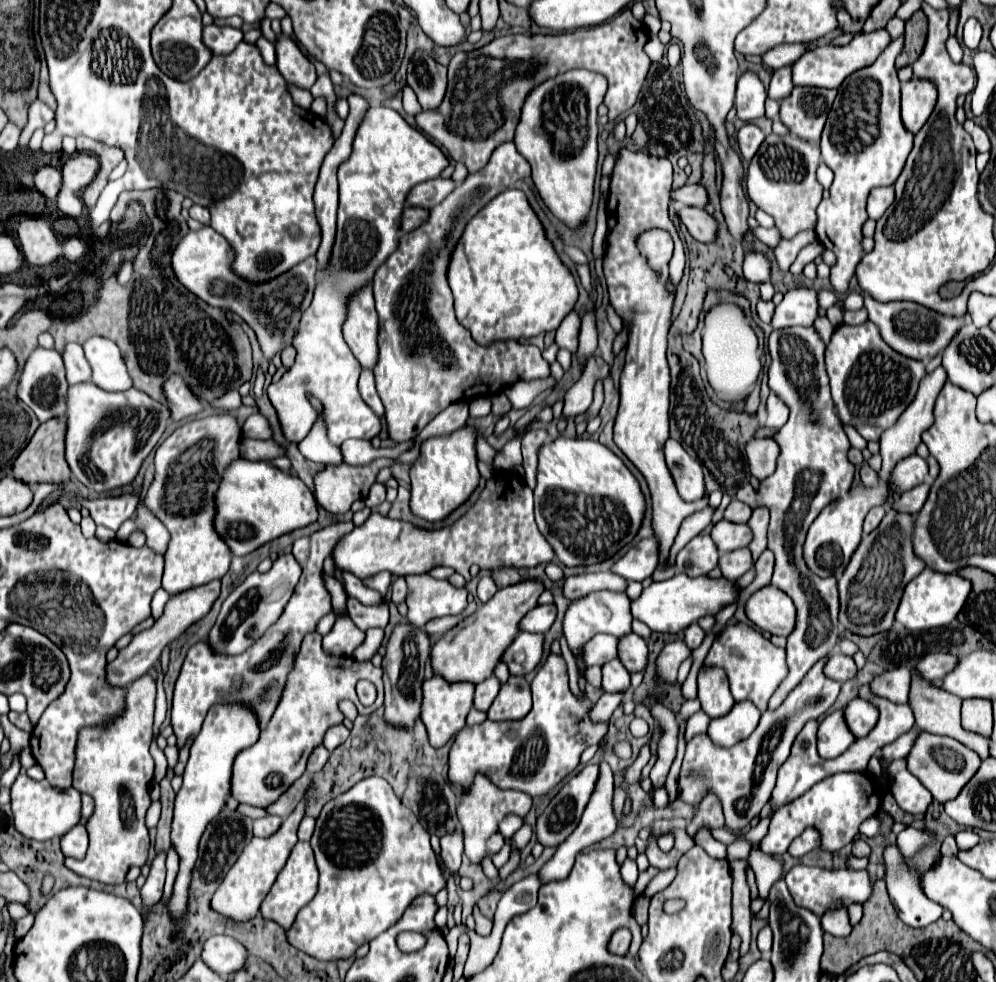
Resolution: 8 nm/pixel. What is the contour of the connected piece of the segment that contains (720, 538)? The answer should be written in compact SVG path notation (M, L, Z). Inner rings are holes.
M720 520L718 524L714 524L710 536L720 552L732 552L744 548L752 540L752 532L746 524L734 524L728 520Z

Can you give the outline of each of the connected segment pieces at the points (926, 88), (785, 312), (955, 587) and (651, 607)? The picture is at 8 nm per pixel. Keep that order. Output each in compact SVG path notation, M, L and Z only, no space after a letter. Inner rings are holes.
M916 78L901 86L901 118L910 132L918 132L930 118L938 100L938 88L928 78Z
M800 286L784 294L784 300L774 310L770 326L778 330L790 326L812 326L816 316L818 316L816 290Z
M924 568L916 578L912 578L906 584L900 606L896 610L896 622L906 626L908 630L940 628L944 624L950 624L958 616L960 608L964 606L968 592L970 592L968 580L960 578L958 574L940 574L930 568Z
M676 574L670 580L664 582L652 582L648 588L642 590L642 594L630 602L632 618L644 622L652 632L682 632L690 622L696 622L698 618L710 614L714 616L722 606L736 600L738 590L734 588L734 582L730 580L710 580L706 576L690 578L684 574Z

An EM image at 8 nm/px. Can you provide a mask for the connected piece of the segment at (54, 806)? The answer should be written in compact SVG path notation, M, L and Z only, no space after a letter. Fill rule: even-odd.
M20 774L12 784L12 812L16 830L22 836L28 836L32 840L50 840L54 836L64 836L70 828L74 828L80 822L80 792L76 788L52 788L46 780L36 782L26 774Z

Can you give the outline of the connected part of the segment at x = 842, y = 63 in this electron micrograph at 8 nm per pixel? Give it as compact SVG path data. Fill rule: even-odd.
M874 30L870 34L856 34L850 44L846 46L832 46L832 44L822 44L816 46L814 50L806 52L800 60L792 64L792 80L794 86L816 86L816 88L838 88L846 76L852 72L870 66L878 54L892 42L890 34L886 30Z

